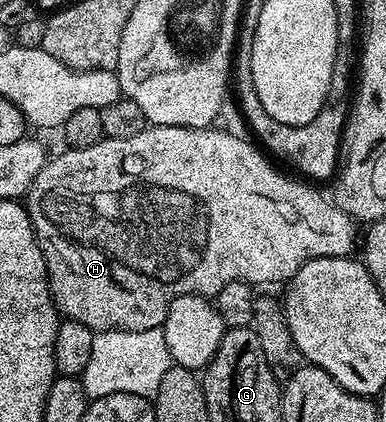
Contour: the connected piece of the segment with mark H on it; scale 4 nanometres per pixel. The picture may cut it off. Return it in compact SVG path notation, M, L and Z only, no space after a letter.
M159 124L146 127L140 134L132 134L132 138L115 140L104 138L92 146L67 147L66 152L60 153L59 156L51 155L40 170L40 174L36 174L30 189L26 191L24 207L38 236L38 245L42 247L46 276L50 279L50 292L54 295L59 313L76 322L84 322L84 326L88 326L96 334L112 330L152 330L162 327L172 302L178 296L195 295L214 298L220 290L224 290L224 286L228 286L228 282L233 280L243 280L245 284L251 286L270 283L281 285L291 280L296 270L300 270L300 266L304 266L304 262L312 258L353 257L360 248L360 228L354 217L349 216L327 197L326 201L314 189L317 187L313 183L295 178L293 175L285 176L281 172L283 171L281 167L273 168L269 164L271 161L267 153L261 147L251 144L238 136L233 136L230 132L221 132L218 126L181 128Z

